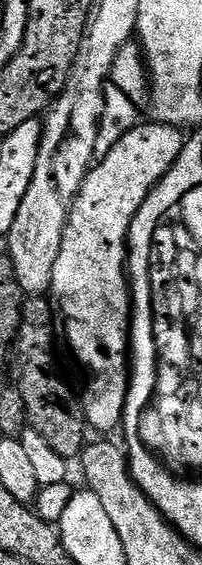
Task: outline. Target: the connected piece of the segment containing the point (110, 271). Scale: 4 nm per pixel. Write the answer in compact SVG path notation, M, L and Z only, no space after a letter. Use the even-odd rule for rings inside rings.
M139 123L135 129L128 132L119 143L104 158L96 160L91 168L87 170L87 178L81 183L79 194L76 195L75 201L71 205L71 213L67 216L67 226L63 232L61 239L61 249L57 255L57 263L53 263L53 283L49 290L50 296L53 298L54 304L57 306L57 313L62 318L61 325L67 328L67 345L71 348L71 353L75 356L75 361L81 368L87 372L87 382L83 385L83 393L81 389L81 400L83 402L83 410L87 416L88 426L92 430L95 429L96 434L107 435L110 429L118 430L123 424L123 408L125 407L125 399L127 398L127 383L129 380L129 338L131 335L131 297L129 294L129 277L125 272L125 262L127 259L127 234L131 232L131 224L137 215L137 211L145 203L145 199L155 189L155 184L162 179L167 172L173 167L173 163L181 155L183 150L183 142L185 133L182 128L173 125L160 125L158 123L150 123L144 125Z

